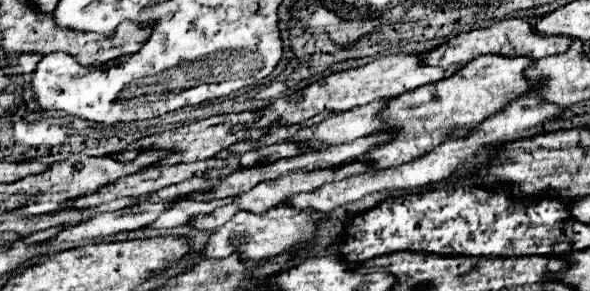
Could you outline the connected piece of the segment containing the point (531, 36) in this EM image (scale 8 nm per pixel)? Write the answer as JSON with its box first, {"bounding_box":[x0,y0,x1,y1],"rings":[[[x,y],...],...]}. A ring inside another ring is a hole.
{"bounding_box":[422,18,572,68],"rings":[[[506,18],[496,22],[490,28],[476,28],[470,32],[462,32],[454,36],[452,40],[440,44],[436,50],[422,56],[424,64],[448,68],[450,64],[464,66],[466,62],[474,60],[480,54],[502,54],[502,56],[530,56],[534,60],[540,60],[544,56],[556,56],[570,48],[572,38],[570,36],[538,36],[538,32],[532,28],[532,24],[526,18]]]}

